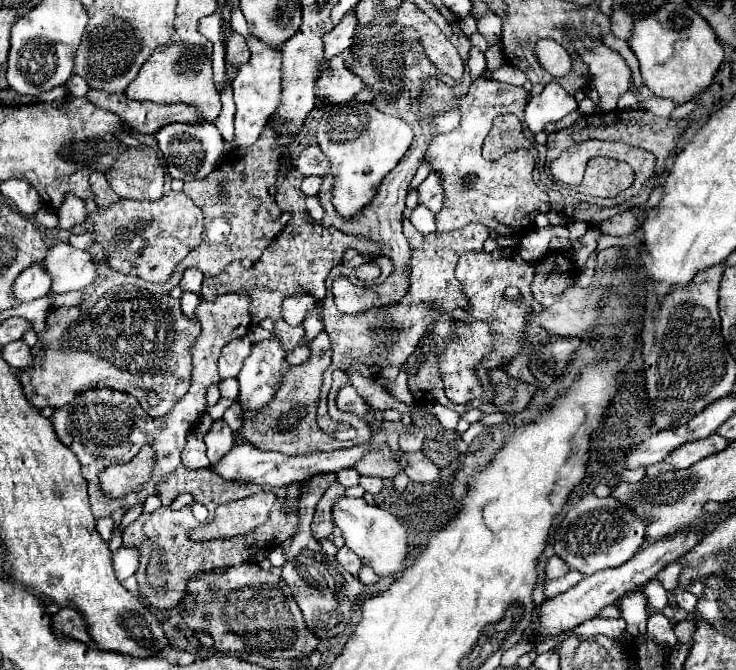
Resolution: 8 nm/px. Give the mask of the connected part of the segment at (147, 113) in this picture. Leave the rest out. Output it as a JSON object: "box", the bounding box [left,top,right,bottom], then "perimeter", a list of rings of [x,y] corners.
{"box":[87,91,201,133],"perimeter":[[[89,91],[87,93],[89,101],[105,111],[115,113],[121,123],[131,131],[137,133],[157,133],[157,129],[169,125],[169,123],[199,123],[201,119],[197,117],[197,111],[191,109],[191,105],[185,103],[175,103],[175,105],[157,105],[149,101],[131,101],[123,93],[119,95],[109,95],[105,91]]]}

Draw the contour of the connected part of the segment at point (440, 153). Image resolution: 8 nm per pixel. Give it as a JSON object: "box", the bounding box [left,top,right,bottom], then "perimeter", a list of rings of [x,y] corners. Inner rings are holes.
{"box":[425,79,549,235],"perimeter":[[[475,79],[469,87],[469,93],[461,97],[459,111],[461,123],[449,133],[433,133],[433,139],[427,147],[425,161],[431,167],[431,173],[439,173],[445,189],[443,209],[437,213],[437,231],[453,231],[453,227],[463,227],[471,221],[483,223],[497,235],[519,233],[525,225],[533,221],[537,213],[549,211],[549,197],[533,181],[535,159],[527,151],[507,153],[499,161],[487,161],[481,155],[483,139],[487,137],[491,123],[497,115],[513,113],[522,122],[524,135],[534,142],[539,153],[540,166],[546,162],[546,145],[537,144],[534,134],[524,123],[525,89],[513,87],[509,83],[499,83],[491,79]]]}

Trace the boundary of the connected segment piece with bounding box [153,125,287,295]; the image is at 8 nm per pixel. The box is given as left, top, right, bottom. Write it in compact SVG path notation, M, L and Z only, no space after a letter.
M267 125L265 133L261 133L255 145L245 149L243 147L231 149L223 159L223 163L209 177L185 183L183 193L195 201L195 205L203 211L205 217L203 243L193 253L187 253L189 257L185 255L181 265L175 265L177 269L169 283L153 291L159 291L159 295L171 293L171 289L177 287L183 271L189 267L197 267L205 277L209 277L217 275L231 261L241 261L249 257L255 263L269 247L269 243L281 233L283 229L283 225L279 223L281 209L269 197L267 189L277 181L277 171L279 171L277 163L281 155L287 151L287 147L283 145L275 149L275 141L277 133L273 133L273 127Z

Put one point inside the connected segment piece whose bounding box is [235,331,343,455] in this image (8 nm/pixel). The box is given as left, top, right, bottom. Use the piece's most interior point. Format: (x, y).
(287, 424)

